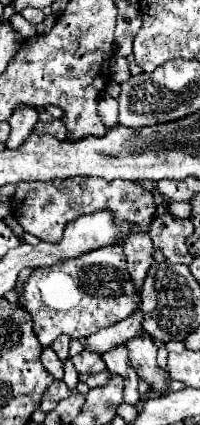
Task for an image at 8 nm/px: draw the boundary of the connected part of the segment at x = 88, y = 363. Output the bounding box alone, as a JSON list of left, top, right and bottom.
[72,351,106,373]

